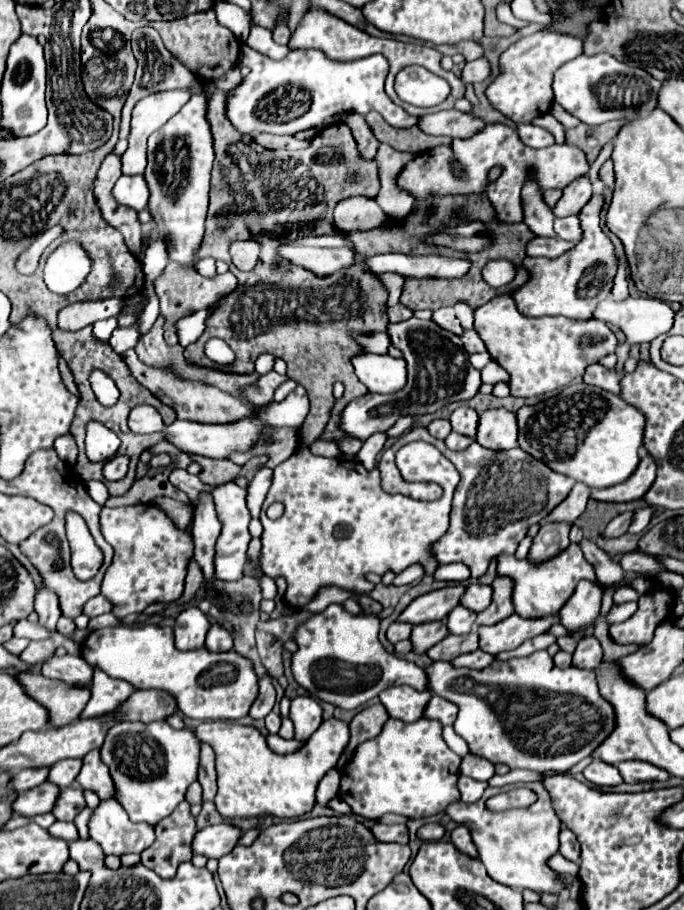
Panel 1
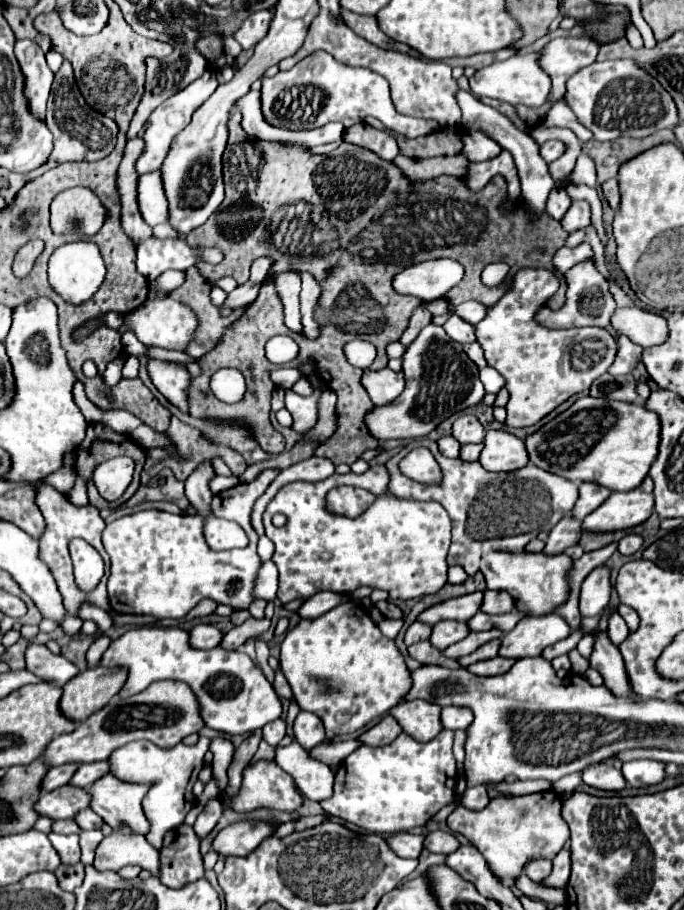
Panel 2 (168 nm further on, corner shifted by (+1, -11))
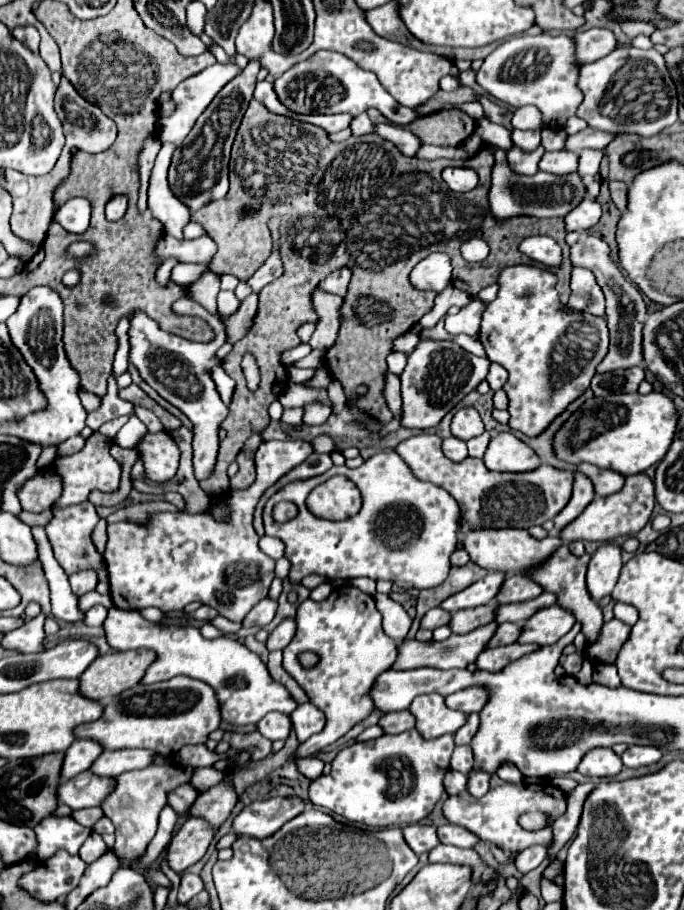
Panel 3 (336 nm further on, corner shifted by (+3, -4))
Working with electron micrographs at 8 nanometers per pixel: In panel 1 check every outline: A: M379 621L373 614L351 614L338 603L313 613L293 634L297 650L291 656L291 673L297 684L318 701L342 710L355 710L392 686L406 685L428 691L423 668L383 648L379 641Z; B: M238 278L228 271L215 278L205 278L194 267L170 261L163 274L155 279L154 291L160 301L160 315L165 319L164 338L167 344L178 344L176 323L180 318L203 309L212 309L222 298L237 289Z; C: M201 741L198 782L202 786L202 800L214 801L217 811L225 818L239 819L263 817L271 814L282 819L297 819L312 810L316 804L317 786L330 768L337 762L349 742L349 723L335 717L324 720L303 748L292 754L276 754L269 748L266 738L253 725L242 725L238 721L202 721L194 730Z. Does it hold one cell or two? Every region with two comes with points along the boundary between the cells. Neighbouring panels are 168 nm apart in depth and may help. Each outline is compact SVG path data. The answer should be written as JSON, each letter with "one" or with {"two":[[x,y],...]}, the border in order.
{"A":"one","B":"one","C":{"two":[[201,743],[205,742],[213,750],[215,757],[217,790],[214,800]]}}

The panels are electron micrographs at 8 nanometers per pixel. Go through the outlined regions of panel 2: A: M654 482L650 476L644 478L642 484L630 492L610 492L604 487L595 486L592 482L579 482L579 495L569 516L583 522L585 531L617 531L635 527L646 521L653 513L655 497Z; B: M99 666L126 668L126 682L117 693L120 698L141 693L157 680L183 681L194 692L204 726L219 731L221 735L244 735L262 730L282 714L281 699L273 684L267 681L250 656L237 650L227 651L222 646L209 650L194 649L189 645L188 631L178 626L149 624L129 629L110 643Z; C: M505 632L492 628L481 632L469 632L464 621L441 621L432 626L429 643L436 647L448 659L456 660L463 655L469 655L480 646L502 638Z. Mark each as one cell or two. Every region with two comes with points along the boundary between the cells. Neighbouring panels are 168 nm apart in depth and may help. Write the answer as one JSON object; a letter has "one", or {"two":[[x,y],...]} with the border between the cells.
{"A":{"two":[[611,492],[596,507],[583,521]]},"B":"one","C":{"two":[[469,632],[456,642],[443,652]]}}

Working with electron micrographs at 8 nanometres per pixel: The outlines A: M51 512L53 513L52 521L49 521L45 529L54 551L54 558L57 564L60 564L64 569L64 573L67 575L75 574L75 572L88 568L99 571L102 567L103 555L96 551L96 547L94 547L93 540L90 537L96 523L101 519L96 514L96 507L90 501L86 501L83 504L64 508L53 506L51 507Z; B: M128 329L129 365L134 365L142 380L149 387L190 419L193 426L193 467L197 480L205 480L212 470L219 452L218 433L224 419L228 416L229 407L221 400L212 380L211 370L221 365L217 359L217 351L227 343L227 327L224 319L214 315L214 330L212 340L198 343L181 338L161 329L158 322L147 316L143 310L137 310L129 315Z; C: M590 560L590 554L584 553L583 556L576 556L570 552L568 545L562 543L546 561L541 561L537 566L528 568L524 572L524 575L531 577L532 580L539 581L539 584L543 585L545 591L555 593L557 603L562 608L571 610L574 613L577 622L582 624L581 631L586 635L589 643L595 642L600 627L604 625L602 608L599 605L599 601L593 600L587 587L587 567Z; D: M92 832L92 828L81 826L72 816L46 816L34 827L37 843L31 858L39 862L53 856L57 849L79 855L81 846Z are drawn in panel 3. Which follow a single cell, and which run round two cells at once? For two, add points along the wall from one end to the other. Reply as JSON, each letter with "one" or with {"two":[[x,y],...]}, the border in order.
{"A":"one","B":"one","C":"one","D":"one"}

